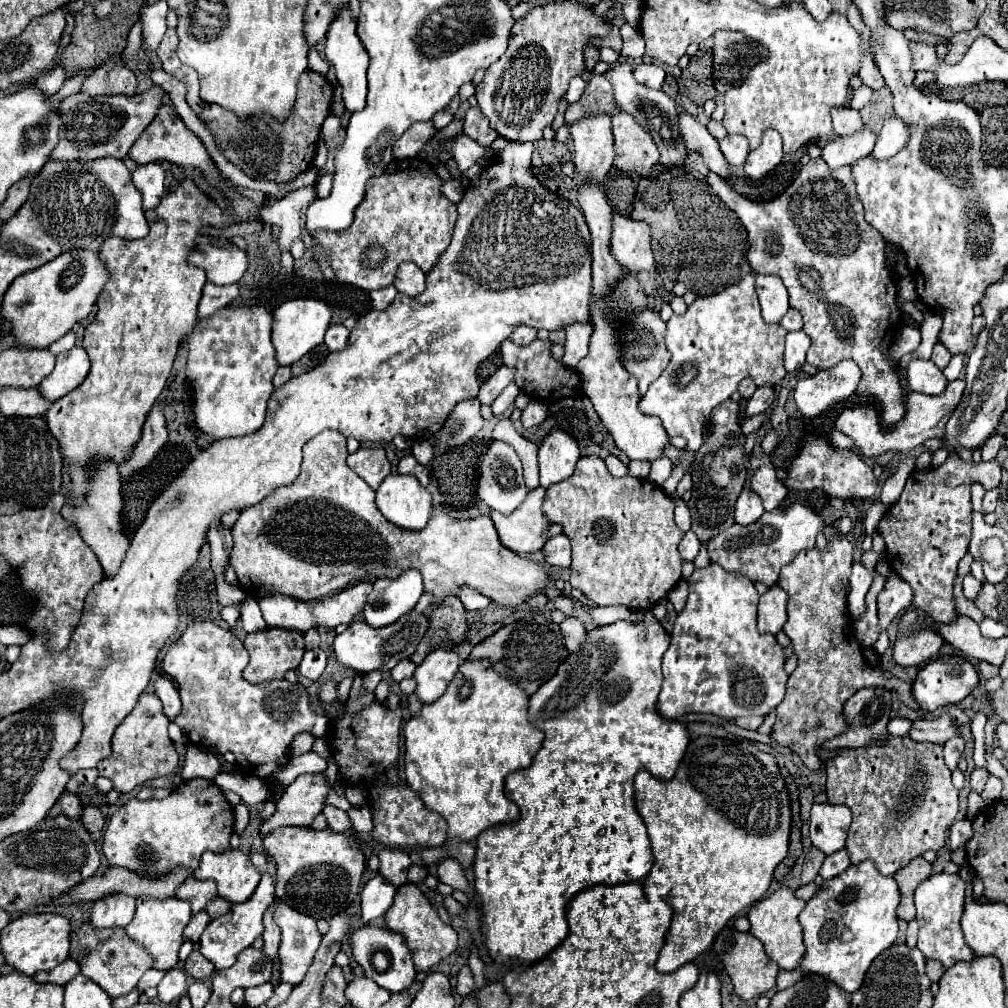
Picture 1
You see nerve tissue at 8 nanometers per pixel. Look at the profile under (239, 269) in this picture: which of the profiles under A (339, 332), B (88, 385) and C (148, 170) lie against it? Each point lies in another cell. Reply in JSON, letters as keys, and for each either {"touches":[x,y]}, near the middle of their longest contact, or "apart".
{"A":"apart","B":{"touches":[194,264]},"C":"apart"}

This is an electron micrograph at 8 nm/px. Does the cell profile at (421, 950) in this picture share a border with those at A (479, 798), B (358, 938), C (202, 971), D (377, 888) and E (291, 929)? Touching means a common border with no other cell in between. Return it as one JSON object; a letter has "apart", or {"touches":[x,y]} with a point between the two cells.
{"A":"apart","B":{"touches":[406,947]},"C":"apart","D":{"touches":[392,902]},"E":"apart"}

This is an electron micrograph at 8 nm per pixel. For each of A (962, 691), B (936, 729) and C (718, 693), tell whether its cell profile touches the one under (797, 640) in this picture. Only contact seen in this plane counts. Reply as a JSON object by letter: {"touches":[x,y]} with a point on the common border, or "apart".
{"A":{"touches":[922,709]},"B":{"touches":[940,715]},"C":{"touches":[784,694]}}

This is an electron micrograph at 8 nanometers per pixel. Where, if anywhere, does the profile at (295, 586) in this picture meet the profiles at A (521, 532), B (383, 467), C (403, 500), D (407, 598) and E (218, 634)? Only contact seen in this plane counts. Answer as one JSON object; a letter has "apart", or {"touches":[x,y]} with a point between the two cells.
{"A":{"touches":[501,541]},"B":{"touches":[358,475]},"C":{"touches":[393,523]},"D":{"touches":[404,573]},"E":"apart"}

